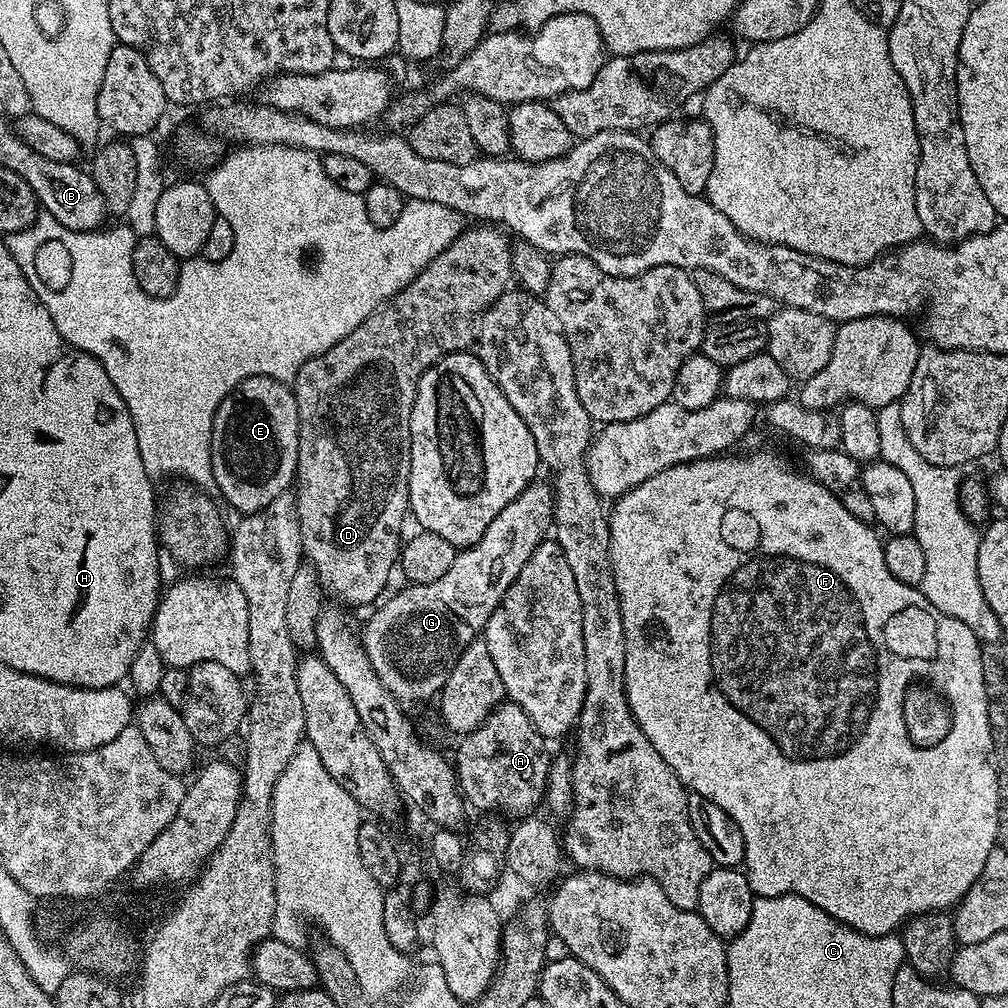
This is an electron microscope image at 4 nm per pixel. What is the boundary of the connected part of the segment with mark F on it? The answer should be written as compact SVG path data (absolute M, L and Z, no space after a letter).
M756 450L756 451L753 451L753 452L752 452L752 453L751 453L751 455L748 455L748 456L752 456L752 457L748 457L748 456L732 456L732 455L734 455L734 454L721 454L721 455L719 455L719 456L709 456L709 457L708 457L708 459L706 459L706 460L691 460L691 462L689 462L689 463L688 463L688 464L675 464L675 465L674 465L674 466L670 466L670 467L669 467L669 468L667 468L667 469L666 469L666 470L662 470L662 471L661 471L661 472L659 472L659 473L658 473L658 474L654 474L654 475L653 475L653 476L651 476L651 477L650 477L650 478L646 478L646 482L642 482L642 483L641 483L641 484L639 484L639 485L638 485L638 486L634 486L634 487L633 487L633 488L632 488L632 489L630 489L630 491L629 491L629 492L627 492L627 494L626 494L626 495L624 495L624 496L622 496L622 497L619 497L619 499L617 499L617 500L616 500L616 501L615 501L615 503L613 503L613 504L616 504L616 505L614 505L614 506L613 506L613 508L612 508L612 506L611 506L611 508L610 508L610 515L609 515L609 517L608 517L608 522L609 522L609 532L610 532L610 558L611 558L611 559L612 559L612 566L613 566L613 574L614 574L614 583L615 583L615 585L616 585L616 587L617 587L617 592L618 592L618 598L619 598L619 599L620 599L620 604L621 604L621 620L622 620L622 626L623 626L623 627L624 627L624 628L625 628L625 646L626 646L626 658L625 658L625 659L624 659L624 689L625 689L625 690L626 690L626 698L627 698L627 699L628 699L628 705L629 705L629 706L630 706L630 710L631 710L631 711L632 711L632 716L633 716L633 718L635 718L635 720L636 720L636 721L637 721L637 722L638 722L638 726L639 726L639 727L640 727L640 729L641 729L641 730L642 730L642 734L646 734L646 738L650 738L650 746L654 746L654 750L658 750L658 754L662 754L662 762L666 762L666 766L670 766L670 770L674 770L674 774L675 774L675 775L676 775L676 777L678 777L678 778L679 778L679 780L680 780L680 781L682 781L682 783L684 783L684 786L685 786L685 788L687 788L687 789L688 789L688 791L689 791L689 793L692 793L692 794L695 794L695 795L697 795L697 796L701 796L701 797L702 797L702 798L710 798L710 802L714 802L714 806L722 806L722 810L726 810L726 814L730 814L730 818L734 818L734 822L738 822L738 830L742 830L742 842L743 842L743 843L744 843L744 862L743 862L743 865L742 865L742 868L743 868L743 871L744 871L744 872L745 872L745 873L746 873L746 875L747 875L747 877L748 877L748 881L749 881L749 882L750 882L750 886L751 886L751 887L752 887L752 891L753 891L753 893L755 893L755 895L756 895L756 896L757 896L757 897L761 897L761 896L785 896L785 895L786 895L786 894L787 894L787 893L788 893L788 892L792 892L792 893L794 893L794 894L795 894L795 895L796 895L796 896L801 896L801 897L802 897L802 898L806 898L806 899L807 899L807 900L809 900L809 901L810 901L810 902L814 902L814 906L818 906L818 907L819 907L819 908L821 908L821 909L822 909L822 910L826 910L826 914L830 914L830 918L834 918L834 919L835 919L835 920L837 920L837 921L838 921L838 922L842 922L842 923L843 923L843 924L845 924L845 925L846 925L846 926L850 926L850 927L851 927L851 928L853 928L853 929L854 929L854 930L858 930L858 931L859 931L859 932L861 932L861 933L862 933L862 934L866 934L866 935L867 935L867 936L891 936L891 935L893 935L893 933L895 933L895 932L896 932L896 931L897 931L897 929L899 929L899 928L900 928L900 927L901 927L901 926L903 926L903 925L905 925L905 924L907 924L907 923L908 923L908 921L909 921L909 920L911 920L911 919L912 919L912 917L913 917L913 916L921 916L921 915L922 915L922 914L923 914L923 913L924 913L924 912L939 912L939 911L941 911L941 910L948 910L948 909L951 909L951 908L952 908L952 907L953 907L953 906L956 906L956 905L957 905L957 904L958 904L958 903L959 903L959 902L960 902L960 901L961 901L961 900L962 900L962 899L963 899L963 897L964 897L964 896L965 896L965 894L966 894L966 893L967 893L967 891L968 891L968 890L970 890L970 888L971 888L971 887L972 887L972 886L974 886L974 882L975 882L975 880L976 880L976 879L977 879L977 878L978 878L978 876L979 876L979 875L980 875L980 874L982 874L982 870L983 870L983 867L984 867L984 866L986 866L986 858L988 858L988 857L989 857L989 855L990 855L990 852L991 852L991 851L992 851L992 849L995 849L995 848L996 848L996 847L997 847L997 846L995 846L995 845L994 845L994 844L993 844L993 843L992 843L992 832L996 832L996 784L992 784L992 768L991 768L991 766L989 766L989 764L988 764L988 724L984 724L984 688L980 688L980 675L981 675L981 671L982 671L982 658L981 658L981 656L980 656L980 655L981 655L981 649L982 649L982 645L981 645L981 643L980 643L980 639L979 639L979 638L978 638L978 637L976 637L976 636L975 636L975 634L973 634L973 632L971 632L971 631L970 631L970 630L969 630L969 629L968 629L968 628L967 628L967 626L962 626L962 622L958 622L958 618L950 618L950 614L942 614L942 610L938 610L938 606L930 606L930 602L929 602L929 601L928 601L928 600L927 600L927 598L925 598L925 597L924 597L924 595L923 595L923 594L921 594L921 592L920 592L920 589L919 589L919 587L916 587L916 586L913 586L913 585L911 585L911 584L903 584L903 583L902 583L902 582L898 582L898 578L894 578L894 574L890 574L890 570L886 570L886 562L885 562L885 561L884 561L884 546L883 546L883 543L882 543L882 540L881 540L881 537L879 537L879 538L878 538L878 537L876 537L876 532L877 532L877 529L876 529L876 528L875 528L875 527L873 527L873 525L872 525L872 524L871 524L871 523L868 523L868 522L865 522L865 521L863 521L863 520L859 520L859 519L858 519L858 518L854 518L854 514L850 514L850 510L846 510L846 506L842 506L842 502L838 502L838 498L834 498L834 494L830 494L830 490L826 490L826 489L825 489L825 488L824 488L824 487L823 487L823 486L822 486L822 485L821 485L821 484L820 484L820 483L819 483L819 482L818 482L818 481L817 481L817 480L814 480L814 479L812 479L812 477L811 477L811 476L809 476L809 475L807 475L807 474L805 474L805 473L804 473L804 472L803 472L803 471L800 471L800 472L801 472L801 473L800 473L800 472L795 472L795 470L794 470L794 469L792 469L792 468L791 468L791 466L790 466L790 465L788 465L788 464L787 464L787 462L786 462L786 461L784 461L784 460L783 460L783 458L782 458L782 457L780 457L780 456L775 456L775 454L774 454L774 453L772 453L772 452L768 452L768 451L769 451L769 450Z

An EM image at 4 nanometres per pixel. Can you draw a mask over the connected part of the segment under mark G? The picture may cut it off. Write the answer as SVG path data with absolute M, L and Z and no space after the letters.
M533 482L524 488L522 494L518 494L518 498L510 502L510 506L506 506L506 510L502 510L502 514L498 514L490 526L486 526L486 534L482 534L479 542L459 549L454 558L454 566L450 566L442 578L425 584L409 583L404 586L408 588L394 593L392 597L389 595L375 609L377 612L368 621L363 621L360 641L366 650L366 658L370 658L374 674L378 674L382 686L386 686L394 699L401 702L435 701L439 697L446 686L446 678L464 647L483 633L490 614L494 614L506 590L510 590L514 578L518 578L522 566L526 566L530 554L534 554L536 547L544 543L553 527L553 485L540 483Z

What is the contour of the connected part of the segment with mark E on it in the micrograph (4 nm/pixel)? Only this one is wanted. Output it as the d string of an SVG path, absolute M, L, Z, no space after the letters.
M269 376L246 378L220 403L212 423L212 484L230 507L237 508L237 513L262 510L293 487L298 466L299 428L298 402L293 389L283 380Z

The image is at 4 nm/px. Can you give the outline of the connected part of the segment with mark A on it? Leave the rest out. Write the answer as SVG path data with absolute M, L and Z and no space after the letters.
M501 702L493 712L488 715L486 722L482 722L482 726L478 726L474 731L467 733L463 737L464 740L460 744L460 749L457 750L456 756L454 755L454 767L456 770L456 778L460 782L460 791L467 803L472 804L476 808L481 808L479 811L484 814L499 814L505 818L527 818L537 811L536 803L539 805L544 798L544 791L546 790L546 778L548 777L548 766L550 763L550 751L546 745L546 738L542 733L536 729L530 722L530 718L526 718L526 714L522 711L517 704L511 702Z

